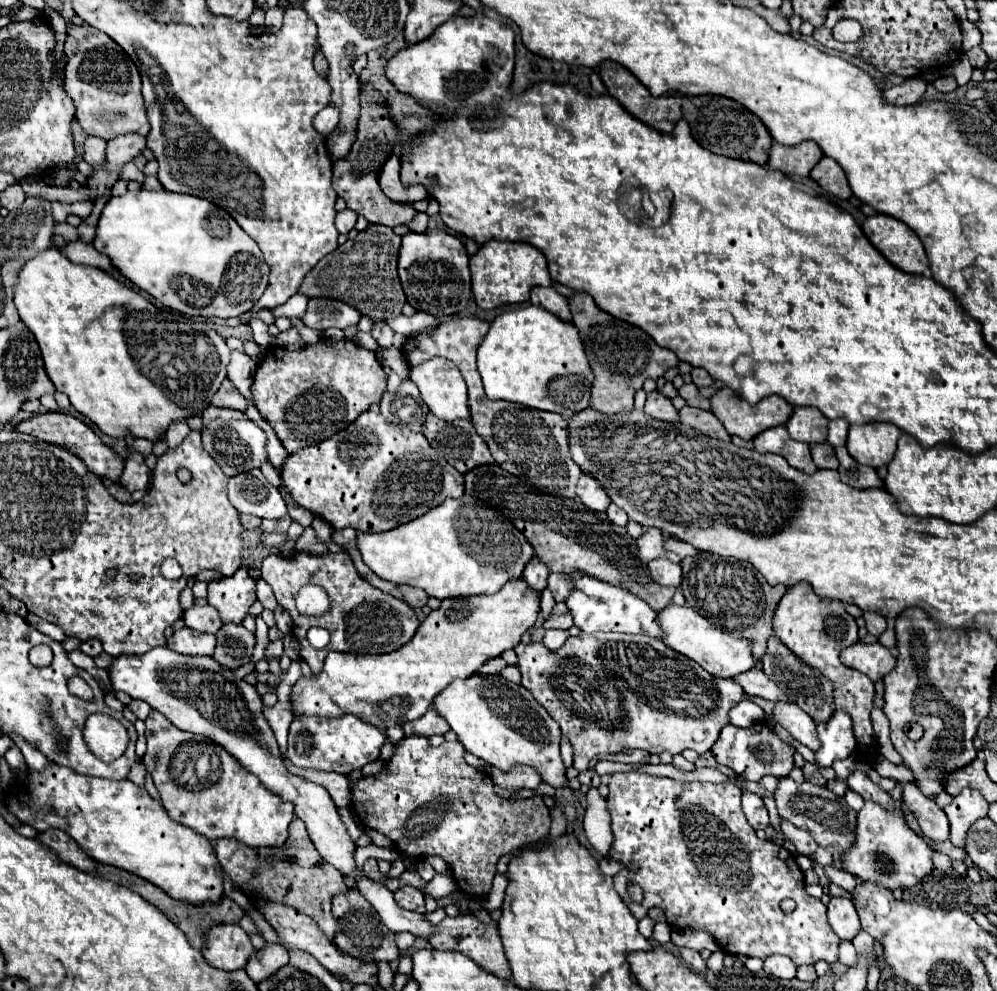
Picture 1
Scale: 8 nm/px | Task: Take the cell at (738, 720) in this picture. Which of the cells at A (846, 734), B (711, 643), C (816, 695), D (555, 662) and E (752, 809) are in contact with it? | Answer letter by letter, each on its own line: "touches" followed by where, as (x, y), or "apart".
A: apart
B: apart
C: apart
D: touches (732, 707)
E: apart

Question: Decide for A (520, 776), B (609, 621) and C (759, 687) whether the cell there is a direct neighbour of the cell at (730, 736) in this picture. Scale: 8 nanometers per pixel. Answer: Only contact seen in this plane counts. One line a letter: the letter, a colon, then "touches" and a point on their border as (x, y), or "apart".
A: apart
B: apart
C: apart

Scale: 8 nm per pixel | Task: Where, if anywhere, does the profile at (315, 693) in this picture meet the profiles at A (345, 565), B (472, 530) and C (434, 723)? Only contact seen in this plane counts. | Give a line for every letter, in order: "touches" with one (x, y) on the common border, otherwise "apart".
A: touches (366, 654)
B: touches (481, 593)
C: touches (418, 717)

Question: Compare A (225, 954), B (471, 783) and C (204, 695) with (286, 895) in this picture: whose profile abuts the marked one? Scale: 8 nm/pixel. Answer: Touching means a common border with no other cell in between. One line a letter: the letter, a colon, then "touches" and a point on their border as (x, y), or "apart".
A: apart
B: apart
C: touches (317, 849)

